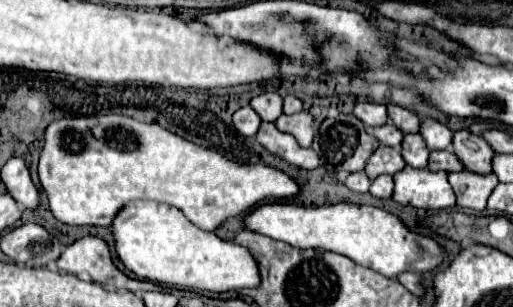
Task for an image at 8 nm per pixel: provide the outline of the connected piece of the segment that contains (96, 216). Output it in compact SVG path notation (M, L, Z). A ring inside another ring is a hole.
M124 115L50 123L38 175L48 193L50 211L58 221L96 227L110 227L120 207L128 205L128 201L144 199L174 205L200 229L216 231L230 217L246 215L264 199L286 199L302 193L292 177L274 167L228 159L160 125L140 123Z

